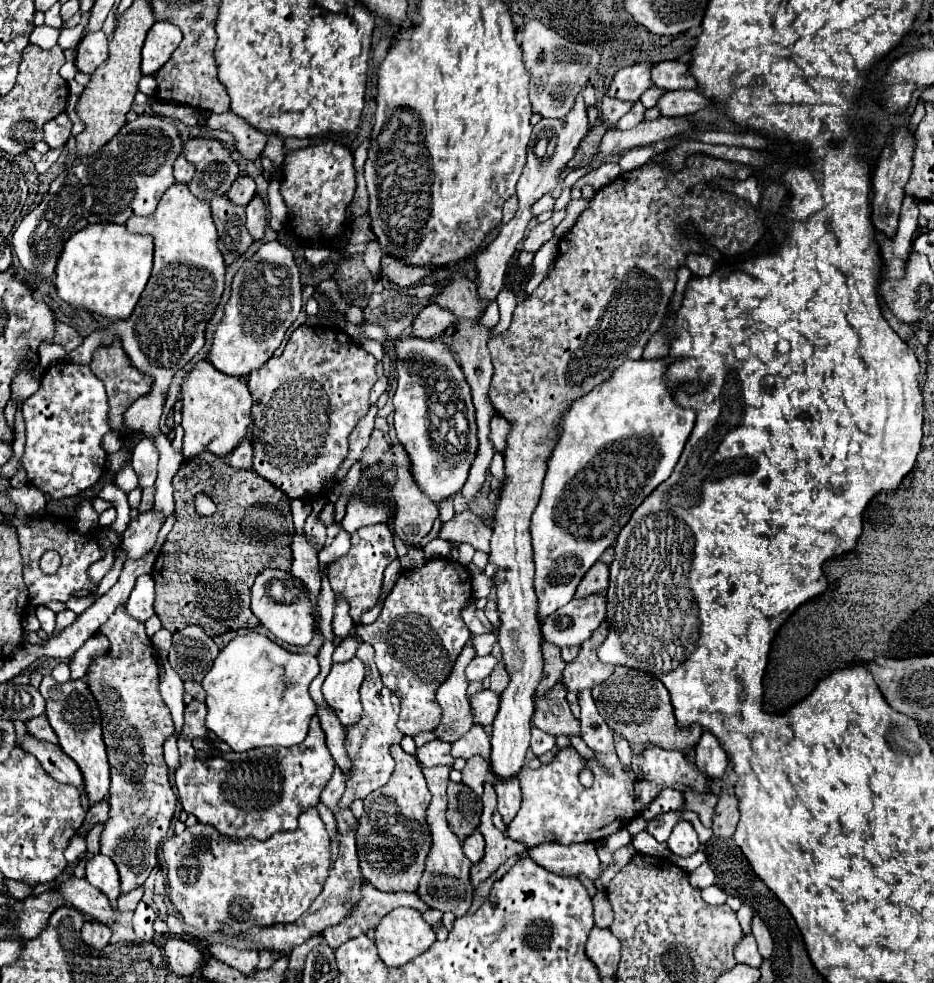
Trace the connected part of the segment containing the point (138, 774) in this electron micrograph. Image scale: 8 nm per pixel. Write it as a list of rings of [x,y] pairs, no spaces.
[[[124,604],[116,608],[116,636],[106,636],[110,648],[92,660],[86,672],[86,684],[92,696],[98,700],[98,708],[102,712],[102,734],[110,762],[110,816],[104,822],[104,830],[100,836],[100,852],[110,856],[120,872],[122,892],[130,892],[146,882],[150,872],[158,864],[158,846],[166,838],[170,820],[176,810],[176,794],[172,792],[168,780],[168,766],[164,762],[162,746],[174,734],[174,722],[168,706],[164,704],[158,690],[158,656],[152,646],[150,636],[146,634],[144,622],[134,620],[126,614]]]

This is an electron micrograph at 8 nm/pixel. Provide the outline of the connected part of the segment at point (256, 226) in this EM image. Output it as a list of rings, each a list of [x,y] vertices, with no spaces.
[[[256,196],[248,206],[246,206],[246,230],[252,236],[254,242],[260,242],[266,232],[266,206],[264,202]]]

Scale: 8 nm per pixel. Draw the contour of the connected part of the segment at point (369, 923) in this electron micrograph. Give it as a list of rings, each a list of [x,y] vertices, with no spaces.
[[[364,882],[362,884],[362,900],[358,902],[358,908],[340,924],[330,926],[324,930],[324,942],[332,948],[338,948],[346,940],[366,934],[368,928],[376,928],[378,922],[392,912],[398,906],[414,908],[418,912],[426,912],[428,906],[418,898],[416,892],[398,892],[398,894],[388,894],[376,890],[372,884]]]

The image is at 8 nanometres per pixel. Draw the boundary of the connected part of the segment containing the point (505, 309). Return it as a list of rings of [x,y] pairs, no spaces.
[[[502,290],[499,292],[496,301],[499,306],[499,314],[500,314],[500,322],[496,324],[496,328],[494,330],[490,330],[490,334],[488,336],[496,336],[496,334],[500,334],[502,330],[506,332],[506,328],[510,326],[512,315],[514,312],[514,308],[516,308],[516,296],[510,290]]]

